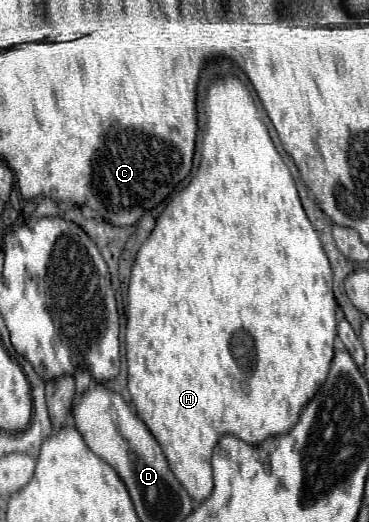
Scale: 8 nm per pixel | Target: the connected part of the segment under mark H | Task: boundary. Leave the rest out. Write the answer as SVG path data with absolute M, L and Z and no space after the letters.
M243 82L239 86L229 84L225 88L211 88L205 100L207 126L201 150L201 166L197 176L183 188L157 218L155 230L141 244L137 252L137 260L131 272L129 294L127 294L127 368L129 368L129 394L137 408L139 418L147 424L155 440L159 442L169 468L177 476L177 480L185 486L189 496L197 502L209 498L213 490L213 474L211 474L211 454L221 436L231 434L241 438L251 446L259 446L269 436L287 434L299 420L303 406L315 396L317 388L325 382L329 374L329 366L333 360L333 342L337 334L337 302L333 296L333 274L327 260L327 254L321 246L317 232L313 230L309 218L303 212L295 182L291 178L289 168L281 160L265 124L261 122L255 102L245 88Z

